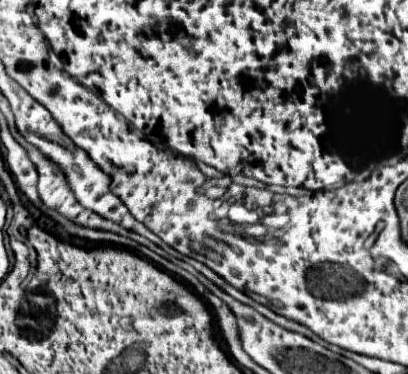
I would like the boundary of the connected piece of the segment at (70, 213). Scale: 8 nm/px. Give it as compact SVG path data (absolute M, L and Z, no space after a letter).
M27 142L27 154L33 160L33 164L37 166L37 172L39 172L37 190L39 190L41 200L49 208L55 208L57 212L61 212L69 220L75 220L77 224L83 224L83 226L89 226L89 228L103 228L103 230L119 232L123 236L141 238L139 234L135 234L131 230L125 230L121 224L105 220L99 214L83 208L79 204L79 200L75 200L75 194L71 192L67 176L63 174L63 170L55 162L51 162L43 152L39 152L39 148L35 148L31 142Z

